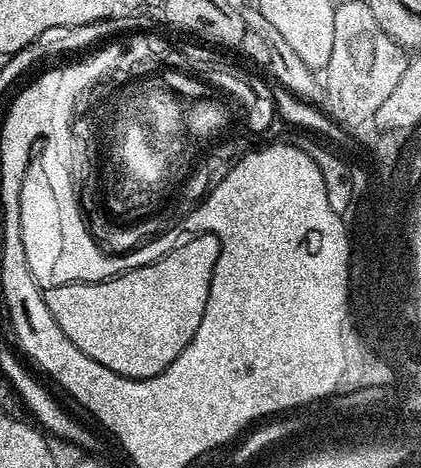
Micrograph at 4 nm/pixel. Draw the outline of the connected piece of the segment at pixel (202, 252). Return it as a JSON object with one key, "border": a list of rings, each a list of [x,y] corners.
{"border":[[[208,230],[198,231],[196,235],[186,244],[178,243],[172,252],[157,261],[122,272],[109,280],[53,285],[44,289],[51,318],[55,318],[55,322],[59,322],[59,330],[63,330],[63,334],[67,334],[67,338],[71,338],[71,342],[87,354],[87,358],[99,362],[99,366],[107,366],[107,370],[132,380],[146,380],[159,374],[175,362],[183,346],[191,342],[195,330],[199,330],[211,290],[215,262],[219,262],[221,243],[217,235]]]}

